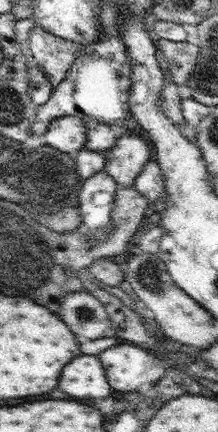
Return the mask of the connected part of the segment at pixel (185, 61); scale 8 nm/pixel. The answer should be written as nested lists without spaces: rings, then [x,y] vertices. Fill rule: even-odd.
[[[161,38],[157,43],[157,49],[166,58],[174,83],[186,85],[198,62],[199,46],[194,47],[188,43],[181,45],[166,38]]]

